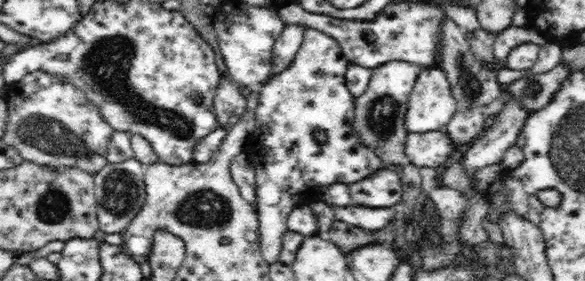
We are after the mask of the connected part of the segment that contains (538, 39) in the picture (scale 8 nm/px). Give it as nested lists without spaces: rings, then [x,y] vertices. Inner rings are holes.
[[[530,25],[523,27],[511,26],[497,34],[493,44],[493,55],[501,64],[504,64],[512,49],[524,43],[532,43],[540,47],[549,42],[549,38]]]

